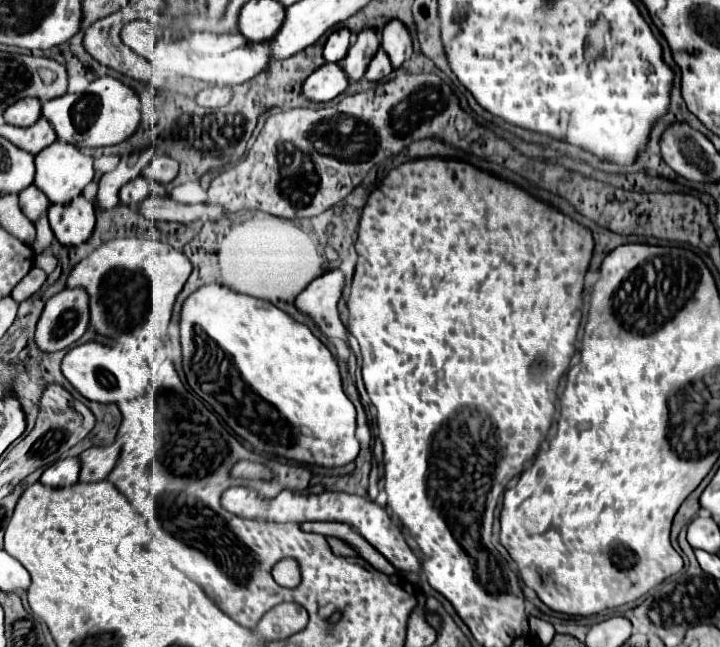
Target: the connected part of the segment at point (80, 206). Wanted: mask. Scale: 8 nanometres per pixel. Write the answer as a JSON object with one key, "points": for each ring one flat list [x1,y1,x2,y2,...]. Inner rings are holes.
{"points":[[82,195,74,199,70,207,50,205,48,219,56,239,66,247,76,247,86,243,92,237,96,225,94,205,86,201]]}

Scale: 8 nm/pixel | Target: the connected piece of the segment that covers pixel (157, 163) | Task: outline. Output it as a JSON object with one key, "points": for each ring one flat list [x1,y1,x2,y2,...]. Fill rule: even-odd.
{"points":[[158,155,152,159,150,165,146,165,142,169,142,175,146,179,158,181,158,183,170,183,178,173,178,163,174,163,174,159,170,159,168,155]]}

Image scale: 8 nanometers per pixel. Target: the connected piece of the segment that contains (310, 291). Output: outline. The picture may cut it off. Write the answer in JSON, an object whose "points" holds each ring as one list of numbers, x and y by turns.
{"points":[[332,269,314,279,298,297,296,307,308,313,326,337,346,339,346,325,340,319,338,301,342,297,346,277,340,269]]}

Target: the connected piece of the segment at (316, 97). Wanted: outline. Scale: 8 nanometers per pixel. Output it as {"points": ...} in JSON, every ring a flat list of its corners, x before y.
{"points":[[326,63,304,81,302,95,312,103,328,103,344,93,346,87,346,75,342,75,340,67,336,63]]}

